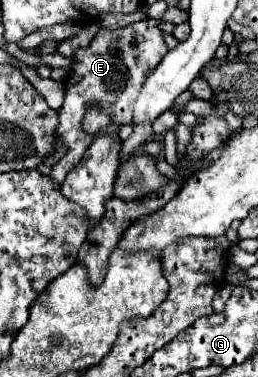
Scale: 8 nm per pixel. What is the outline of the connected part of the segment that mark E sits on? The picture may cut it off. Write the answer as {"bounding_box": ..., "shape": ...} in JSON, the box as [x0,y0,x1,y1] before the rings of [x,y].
{"bounding_box":[49,19,167,183],"shape":[[[153,19],[127,25],[125,29],[119,29],[119,31],[101,29],[89,47],[85,49],[81,47],[75,53],[77,63],[71,69],[71,75],[65,79],[67,89],[65,89],[63,107],[59,111],[59,127],[57,127],[57,137],[61,137],[61,141],[69,147],[69,153],[53,167],[49,175],[51,179],[61,183],[63,177],[69,173],[69,169],[73,169],[81,161],[83,153],[93,141],[93,135],[87,135],[81,129],[81,121],[87,105],[97,105],[111,113],[113,125],[107,127],[105,133],[115,137],[119,125],[133,121],[133,105],[137,101],[137,95],[147,75],[159,65],[165,53],[167,53],[167,45],[163,41],[163,33],[157,27],[157,21]]]}

